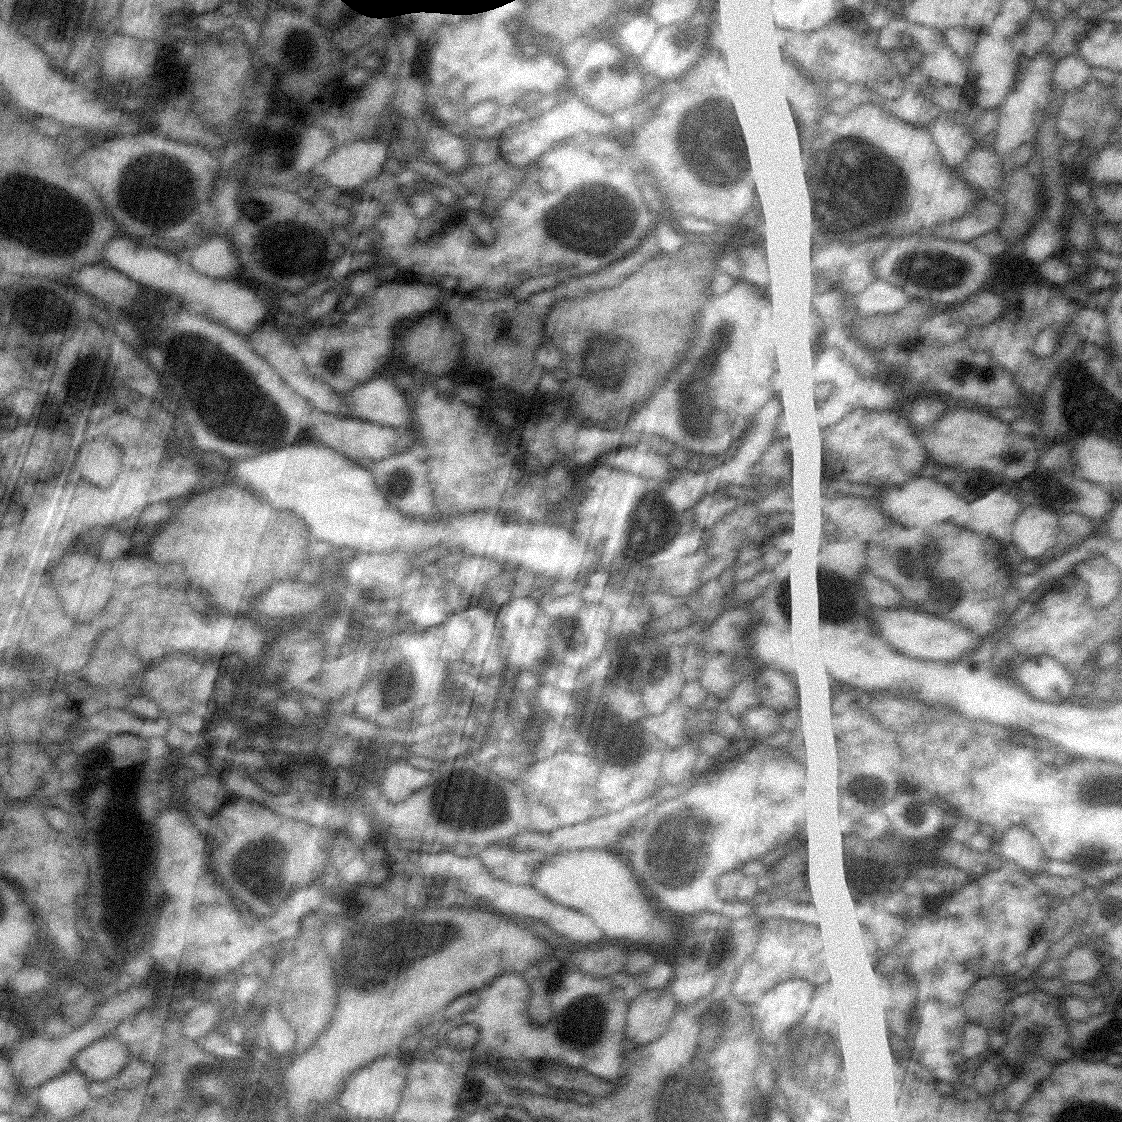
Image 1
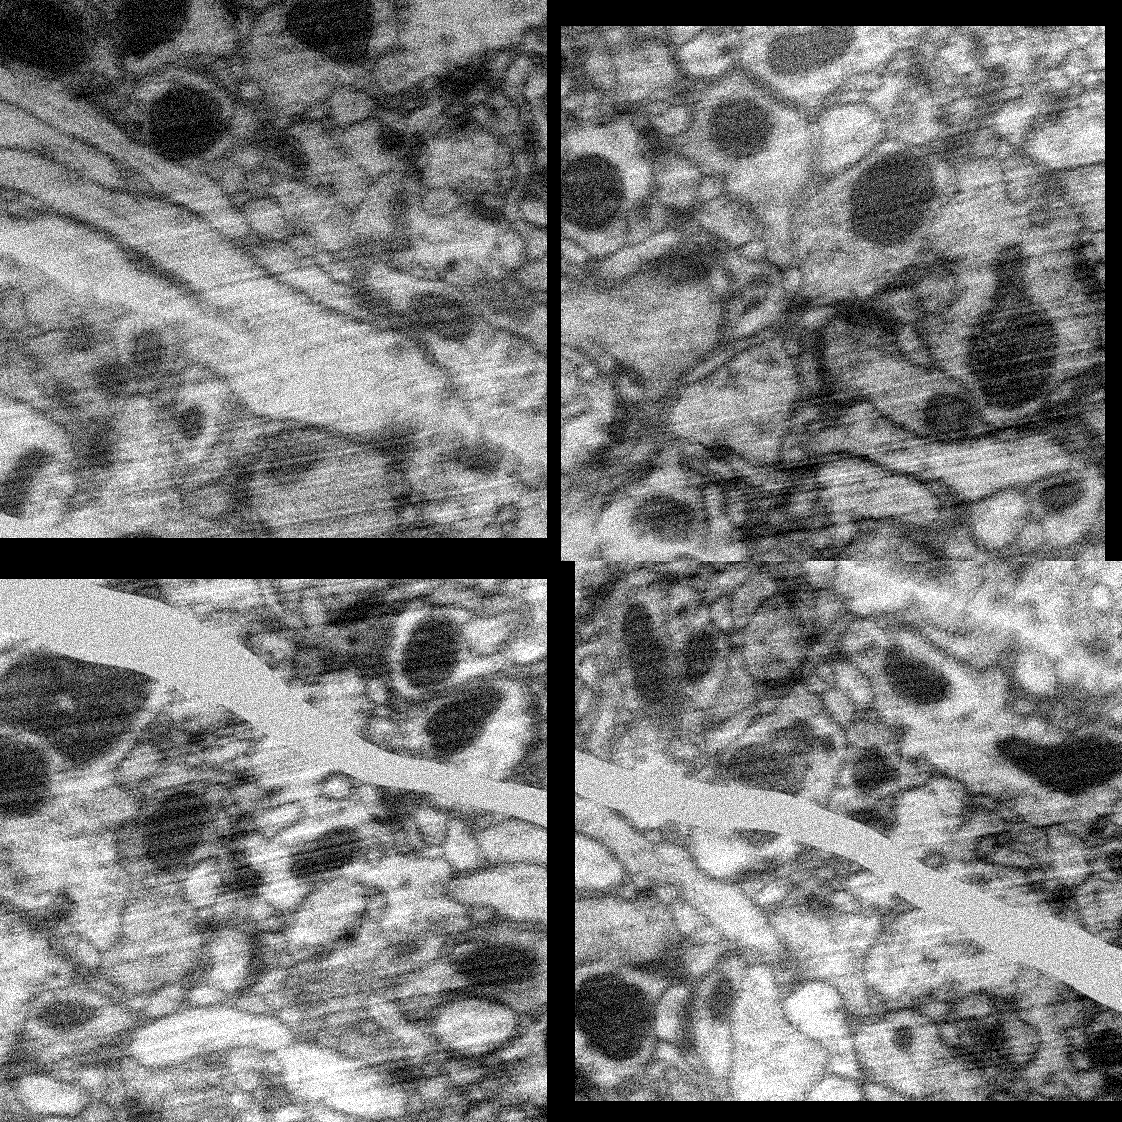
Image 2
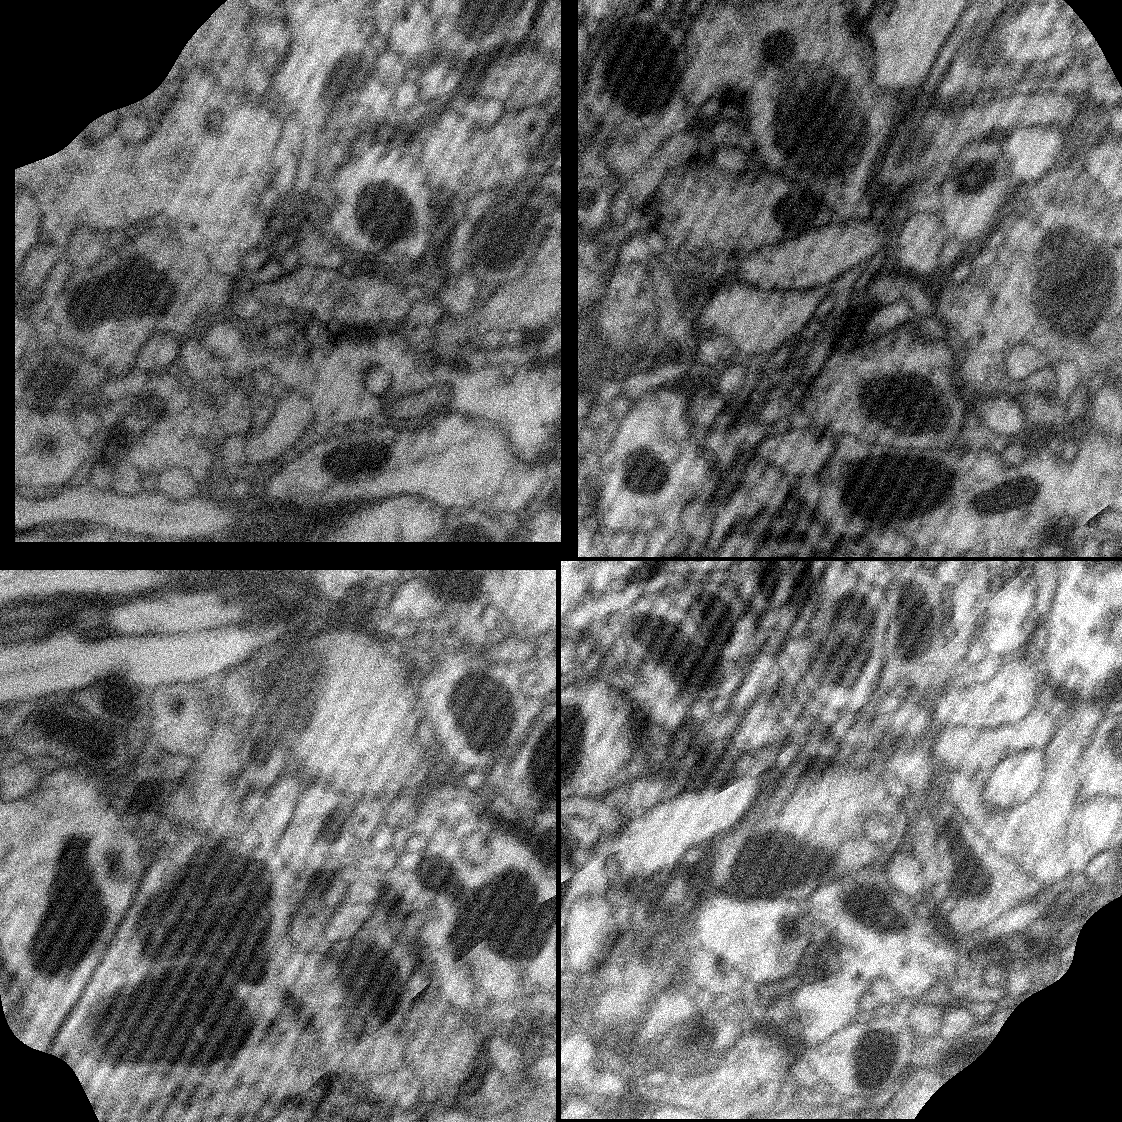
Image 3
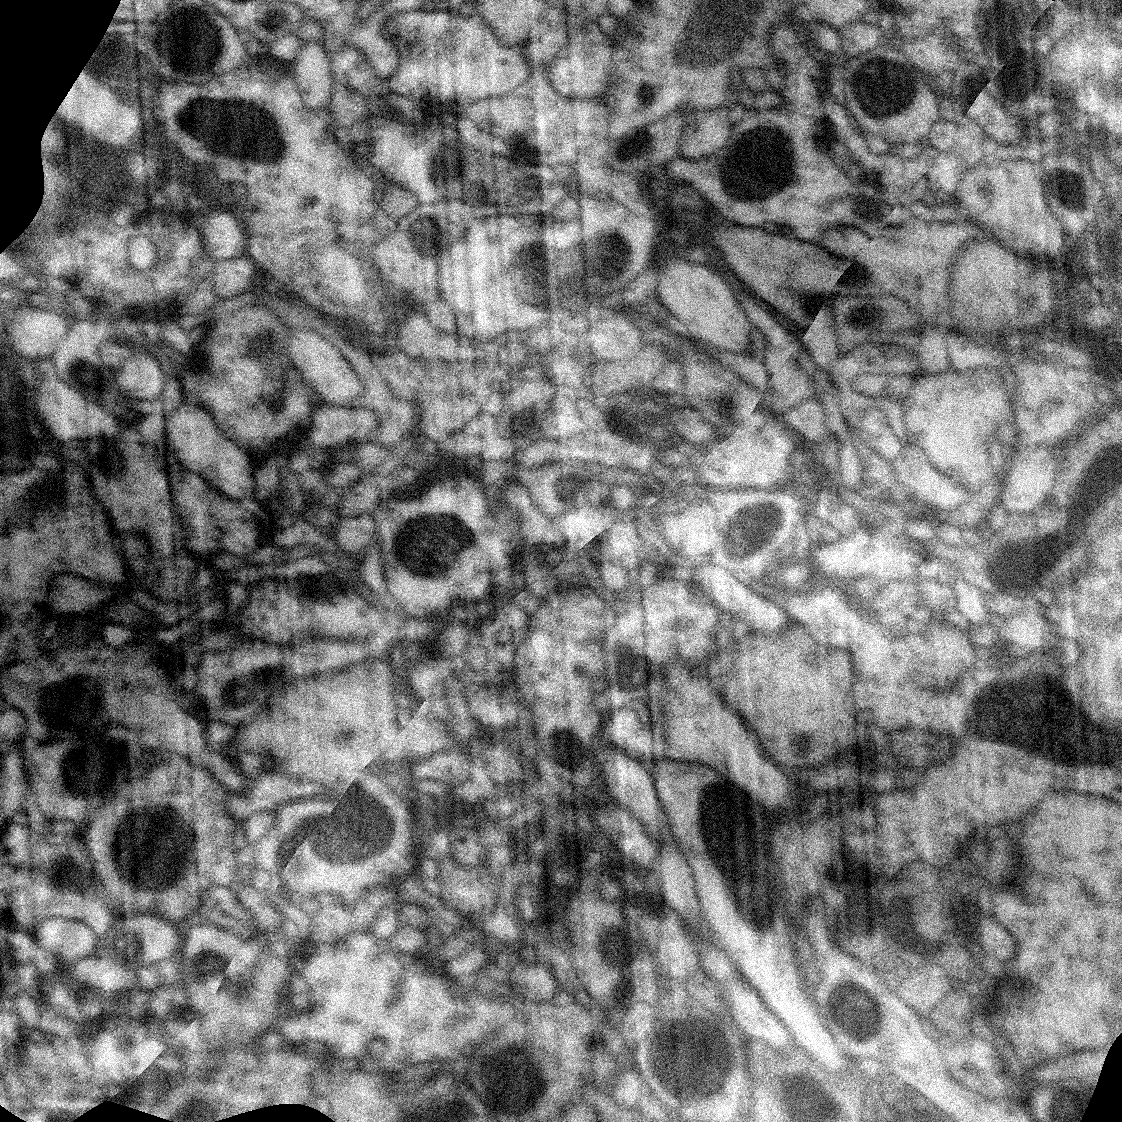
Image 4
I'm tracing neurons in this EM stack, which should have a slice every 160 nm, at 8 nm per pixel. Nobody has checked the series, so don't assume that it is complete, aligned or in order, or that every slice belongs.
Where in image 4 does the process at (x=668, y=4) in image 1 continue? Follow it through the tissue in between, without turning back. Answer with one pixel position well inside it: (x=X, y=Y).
(x=97, y=972)

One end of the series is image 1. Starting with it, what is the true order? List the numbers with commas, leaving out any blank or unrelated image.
1, 4, 2, 3

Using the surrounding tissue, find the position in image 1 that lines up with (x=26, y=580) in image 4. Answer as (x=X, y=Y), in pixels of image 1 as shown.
(x=1019, y=295)

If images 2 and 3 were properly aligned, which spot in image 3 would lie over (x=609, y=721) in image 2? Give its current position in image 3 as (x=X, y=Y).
(x=672, y=721)

